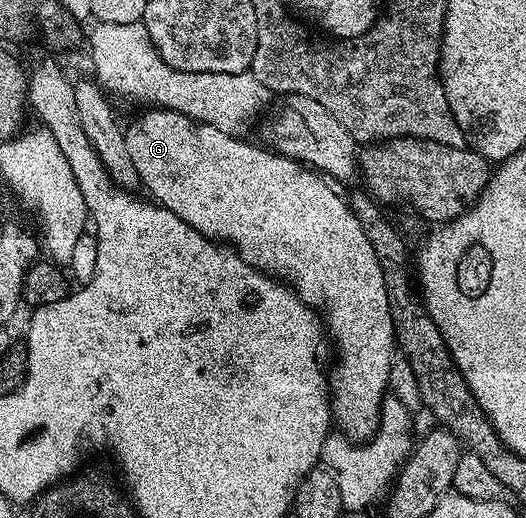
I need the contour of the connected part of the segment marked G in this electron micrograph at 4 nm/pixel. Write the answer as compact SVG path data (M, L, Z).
M146 111L132 124L127 124L124 132L126 153L130 153L130 161L134 161L142 187L161 207L182 217L186 225L207 239L233 248L256 270L287 283L301 301L322 313L327 338L329 335L336 342L336 368L332 375L330 371L332 422L339 434L352 441L371 439L380 428L380 406L389 390L396 327L392 324L381 266L356 212L327 187L329 184L315 170L305 164L275 154L263 146L255 147L247 143L247 138L227 135L222 133L222 129L214 129L214 125L199 123L197 119L177 111Z

